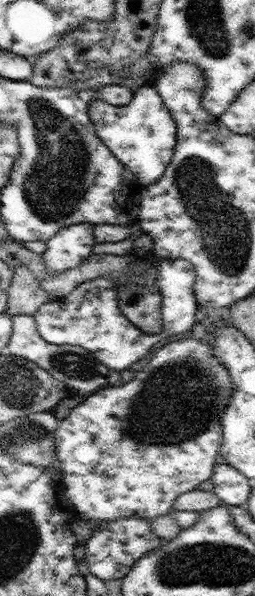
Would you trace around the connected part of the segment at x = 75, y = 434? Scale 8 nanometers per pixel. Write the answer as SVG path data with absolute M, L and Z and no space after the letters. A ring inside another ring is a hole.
M187 336L163 346L131 382L84 396L84 401L60 420L55 430L62 484L80 516L103 522L122 516L161 516L173 510L182 493L211 479L223 444L221 417L233 389L229 371L213 354L211 345Z

